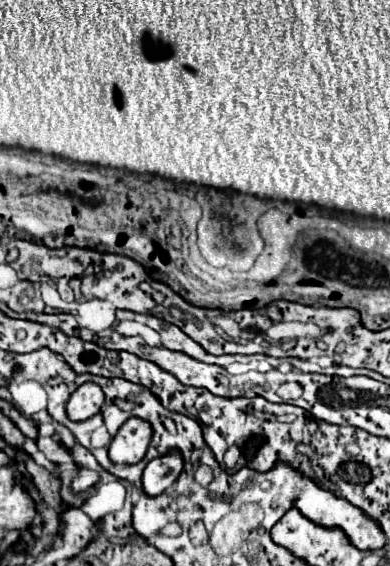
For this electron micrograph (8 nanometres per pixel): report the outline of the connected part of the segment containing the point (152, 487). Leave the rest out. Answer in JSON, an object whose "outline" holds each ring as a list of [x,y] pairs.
{"outline":[[[169,452],[167,456],[151,460],[143,470],[143,492],[147,496],[159,496],[175,484],[181,468],[183,458],[179,452]]]}

